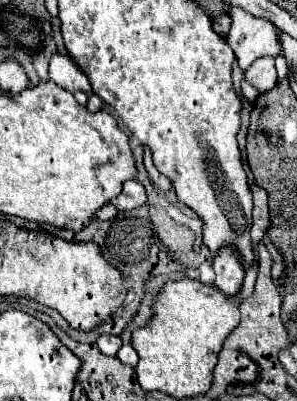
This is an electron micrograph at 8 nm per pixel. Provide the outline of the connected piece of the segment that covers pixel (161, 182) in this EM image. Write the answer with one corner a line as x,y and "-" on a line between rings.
145,148
145,168
147,168
147,172
149,172
149,176
151,176
151,180
153,180
153,184
159,188
159,190
163,190
163,192
167,192
167,190
171,190
171,180
169,178
165,178
155,166
153,166
153,160
151,160
151,152

